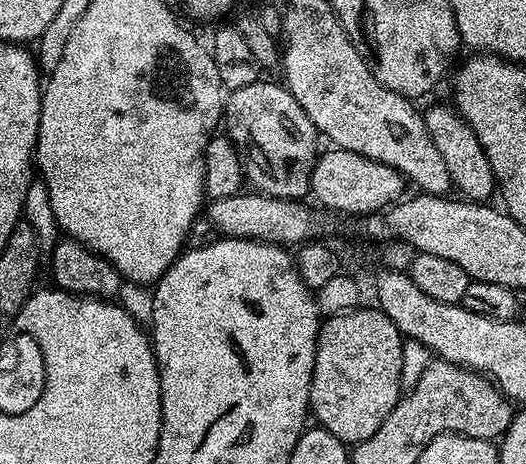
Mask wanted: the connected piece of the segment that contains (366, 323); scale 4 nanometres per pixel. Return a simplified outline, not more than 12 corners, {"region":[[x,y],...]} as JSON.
{"region":[[381,308],[321,321],[310,412],[372,438],[404,389],[404,337]]}

